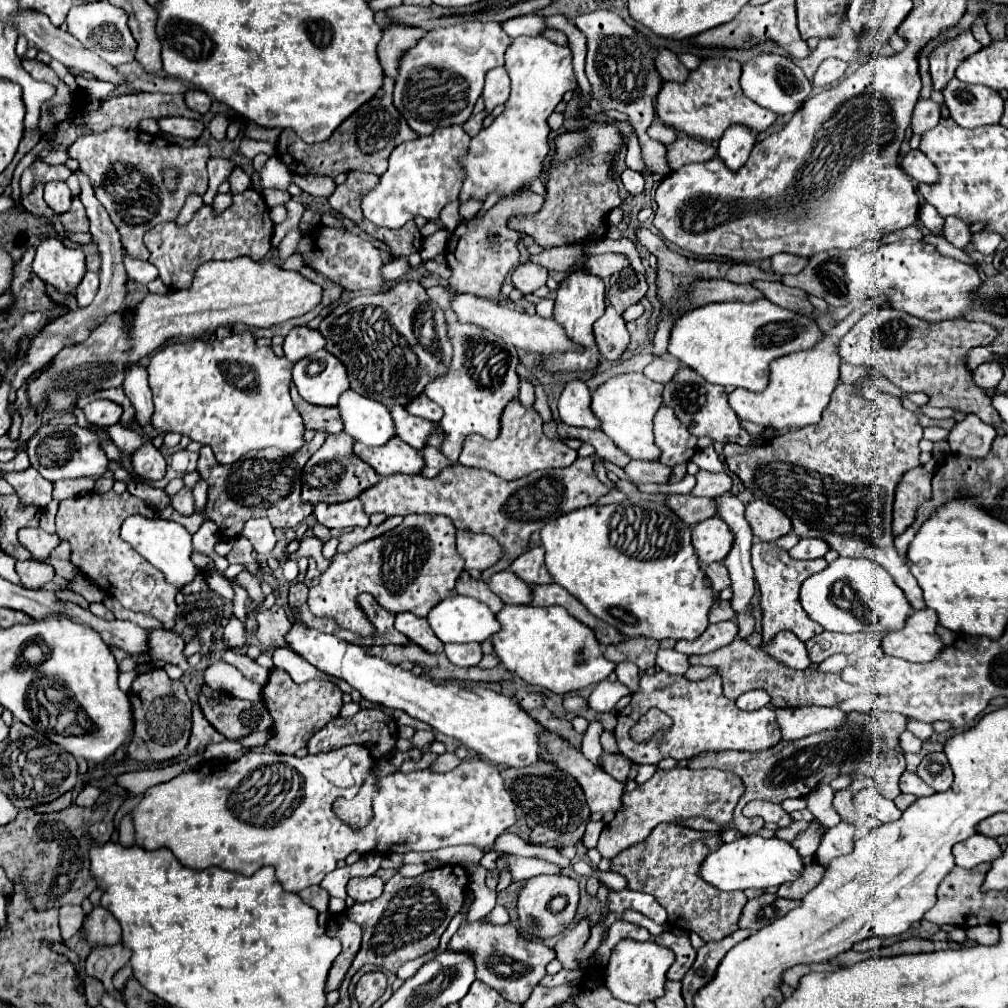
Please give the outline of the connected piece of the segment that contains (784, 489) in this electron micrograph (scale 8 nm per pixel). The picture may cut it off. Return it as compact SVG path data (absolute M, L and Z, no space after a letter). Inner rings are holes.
M838 385L832 393L828 407L824 409L822 421L818 425L808 425L804 429L788 431L770 439L762 447L740 447L736 443L724 445L724 461L730 471L736 473L744 487L762 501L772 503L784 511L792 525L794 533L804 537L818 537L838 551L840 557L866 557L880 567L884 567L896 585L906 593L914 611L924 609L922 591L908 569L908 559L900 555L894 547L892 535L892 503L896 483L908 469L920 467L918 443L922 439L922 425L916 413L904 409L902 401L892 395L882 395L878 401L866 401L854 395L854 385Z

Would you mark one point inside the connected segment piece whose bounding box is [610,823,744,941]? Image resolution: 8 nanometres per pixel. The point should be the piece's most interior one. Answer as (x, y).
(665, 865)

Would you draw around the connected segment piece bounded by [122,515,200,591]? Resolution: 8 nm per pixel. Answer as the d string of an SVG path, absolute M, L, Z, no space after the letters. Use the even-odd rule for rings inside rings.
M132 515L124 521L122 525L122 539L130 543L144 559L148 559L154 567L158 567L164 573L164 579L174 585L178 591L192 583L200 569L192 563L192 535L186 531L184 525L174 523L174 521L164 521L160 517L146 519L142 515Z

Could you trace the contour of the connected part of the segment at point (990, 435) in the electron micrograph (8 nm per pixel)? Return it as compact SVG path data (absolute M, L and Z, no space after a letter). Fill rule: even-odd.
M966 415L964 421L956 423L948 435L952 453L984 457L990 451L990 445L996 437L996 429L988 423L982 423L976 415Z

